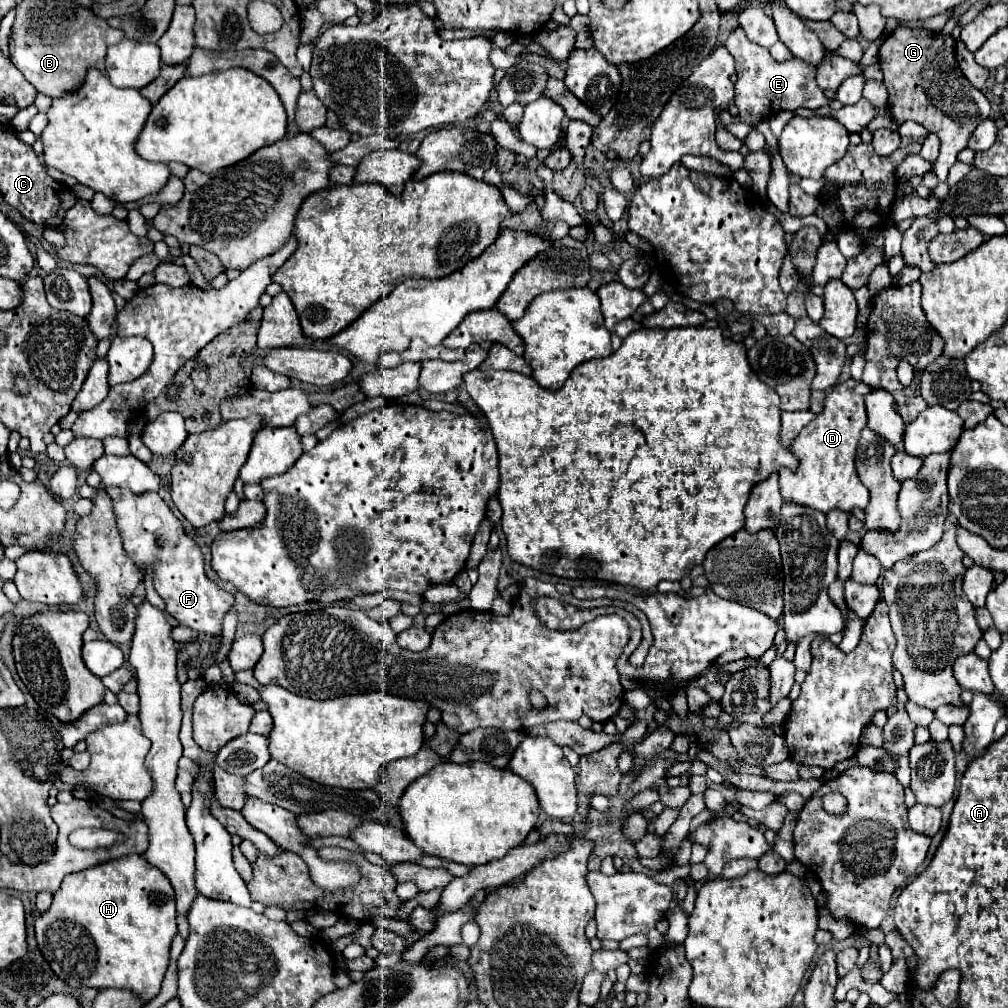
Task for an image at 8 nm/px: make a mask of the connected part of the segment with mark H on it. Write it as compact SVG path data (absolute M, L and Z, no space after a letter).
M124 856L124 858L116 858L112 862L104 862L100 866L88 868L84 872L76 872L76 874L68 874L68 878L64 878L60 890L54 894L52 906L48 912L44 912L36 922L36 942L38 942L38 950L44 954L44 960L50 964L52 972L56 976L60 976L64 982L68 982L68 986L72 988L122 988L122 990L130 990L134 992L144 1004L150 1002L158 992L160 992L160 984L164 978L164 972L170 964L170 946L172 940L176 936L176 900L174 900L174 888L170 886L170 880L158 870L154 868L144 856Z

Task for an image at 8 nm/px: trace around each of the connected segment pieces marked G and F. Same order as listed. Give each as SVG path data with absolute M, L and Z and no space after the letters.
M896 28L882 44L878 62L884 72L884 84L888 88L888 110L892 118L902 124L904 120L914 120L920 126L924 126L930 134L936 134L940 138L940 156L934 162L934 174L938 176L940 182L946 182L948 170L956 162L956 154L966 148L970 134L976 130L980 122L984 122L990 114L990 102L986 96L974 88L958 68L954 60L954 40L950 36L940 36L940 38L930 38L932 32L926 30L910 30L910 28Z
M106 490L114 502L114 512L118 518L118 528L124 538L124 548L128 556L140 566L144 574L152 574L154 590L164 600L166 610L174 616L180 626L194 628L200 634L220 638L224 614L234 604L234 594L220 588L214 580L206 576L204 554L198 544L184 532L180 520L168 508L168 504L156 494L130 494L128 490Z

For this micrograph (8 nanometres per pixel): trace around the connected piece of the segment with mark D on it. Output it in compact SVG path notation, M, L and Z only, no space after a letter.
M850 378L842 384L836 384L826 394L822 412L792 442L790 452L800 460L800 466L796 470L778 470L780 492L784 500L810 506L824 514L834 508L840 508L844 512L850 512L852 508L866 508L868 488L862 486L862 482L856 476L854 458L860 432L866 428L864 396L868 392L870 388L864 382Z

